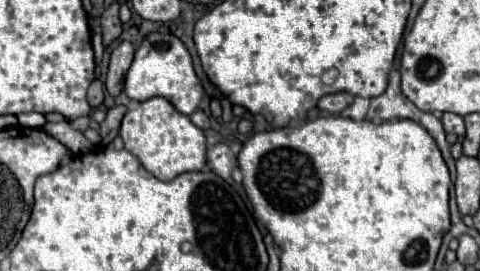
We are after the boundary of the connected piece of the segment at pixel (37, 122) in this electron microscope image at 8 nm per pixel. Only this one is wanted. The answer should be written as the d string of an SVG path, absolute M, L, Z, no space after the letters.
M27 112L27 114L19 114L19 124L27 126L27 128L43 128L45 126L45 116L39 112Z

